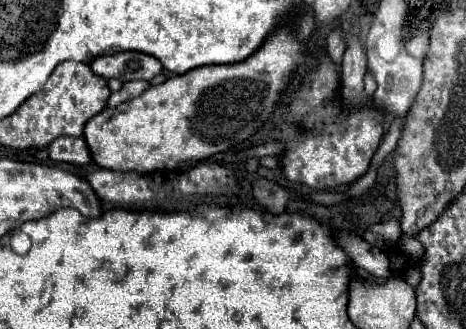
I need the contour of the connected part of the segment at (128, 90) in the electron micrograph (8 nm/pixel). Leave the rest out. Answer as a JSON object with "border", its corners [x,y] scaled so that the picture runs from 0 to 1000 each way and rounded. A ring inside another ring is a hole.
{"border":[[[279,246],[279,252],[266,252],[258,277],[240,283],[240,295],[232,307],[232,325],[245,325],[245,319],[253,319],[262,307],[275,307],[283,295],[296,295],[318,264],[322,264],[322,252],[313,252],[313,246]]]}

